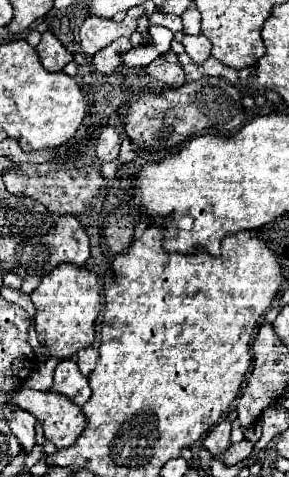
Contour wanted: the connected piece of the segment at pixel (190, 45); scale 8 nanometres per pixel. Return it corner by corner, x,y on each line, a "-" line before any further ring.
198,34
198,36
186,36
184,38
184,48
186,48
186,54
196,62
196,64
202,64
210,58
210,50
212,50
212,44
208,42
206,36

